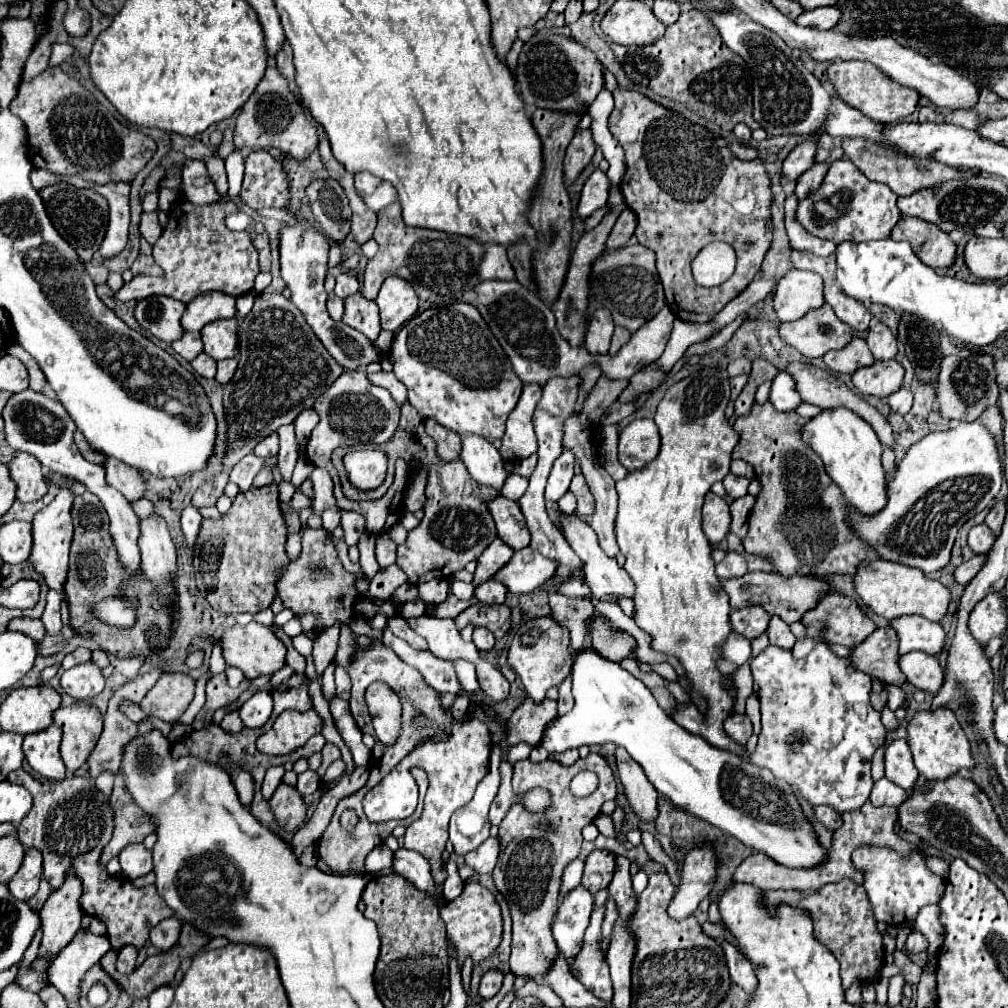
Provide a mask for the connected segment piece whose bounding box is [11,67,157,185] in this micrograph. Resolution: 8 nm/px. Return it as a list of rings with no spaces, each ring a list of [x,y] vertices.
[[[47,67],[31,81],[21,83],[17,97],[11,101],[11,113],[27,127],[29,153],[35,167],[59,175],[81,175],[99,185],[109,181],[133,181],[157,149],[151,137],[121,125],[61,67]]]

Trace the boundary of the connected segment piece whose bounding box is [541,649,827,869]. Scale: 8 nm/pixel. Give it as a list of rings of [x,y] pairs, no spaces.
[[[587,649],[573,657],[573,697],[575,707],[563,715],[555,717],[541,739],[541,747],[545,747],[549,753],[563,753],[567,749],[579,749],[583,745],[603,745],[603,743],[615,743],[643,767],[647,779],[653,783],[653,787],[659,791],[659,795],[667,797],[673,805],[677,805],[683,811],[689,811],[691,815],[699,817],[701,821],[707,821],[721,831],[729,833],[731,837],[739,839],[743,845],[761,851],[769,855],[773,861],[781,863],[783,867],[801,867],[801,869],[813,869],[825,863],[827,849],[819,845],[817,833],[811,825],[811,821],[801,811],[797,797],[787,781],[775,779],[769,769],[753,765],[747,757],[739,757],[731,751],[723,751],[719,747],[709,745],[703,737],[691,735],[683,727],[679,727],[671,715],[667,715],[651,695],[651,691],[635,679],[629,671],[625,671],[621,665],[611,663],[603,659],[601,655],[595,655],[595,651]]]

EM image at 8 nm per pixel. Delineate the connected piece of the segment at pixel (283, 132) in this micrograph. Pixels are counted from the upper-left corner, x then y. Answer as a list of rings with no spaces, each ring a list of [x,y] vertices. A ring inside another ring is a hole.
[[[267,67],[265,77],[249,97],[249,101],[241,107],[241,113],[237,117],[235,125],[235,145],[239,149],[249,147],[277,147],[289,157],[295,159],[305,159],[311,155],[311,151],[317,149],[319,145],[319,135],[317,127],[311,125],[311,121],[305,117],[303,107],[299,107],[297,97],[289,91],[287,79],[279,73],[277,67]]]

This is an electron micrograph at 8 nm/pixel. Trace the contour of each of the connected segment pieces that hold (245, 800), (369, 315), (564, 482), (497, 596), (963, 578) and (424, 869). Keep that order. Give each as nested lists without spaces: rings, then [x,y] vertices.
[[[240,771],[234,778],[235,789],[237,789],[237,795],[239,795],[239,801],[241,805],[249,807],[251,805],[251,799],[253,799],[253,779],[250,773],[246,771]]]
[[[359,293],[347,297],[343,323],[361,331],[371,343],[375,343],[375,339],[379,337],[379,331],[381,331],[377,303],[375,301],[365,301]]]
[[[563,451],[561,457],[553,463],[553,469],[545,487],[545,501],[557,503],[567,493],[569,483],[573,479],[573,463],[575,463],[575,457],[571,455],[571,451]]]
[[[487,581],[487,583],[481,583],[475,589],[475,597],[483,603],[503,603],[505,601],[505,591],[507,591],[507,587],[503,583]]]
[[[975,555],[973,559],[965,561],[963,565],[957,567],[957,571],[955,571],[955,581],[961,583],[961,585],[967,585],[967,583],[981,571],[981,567],[983,567],[985,563],[987,563],[987,555]]]
[[[397,849],[393,853],[393,871],[411,881],[415,887],[431,891],[431,897],[437,897],[437,887],[431,879],[431,869],[427,865],[427,859],[423,859],[423,855],[419,855],[417,851]]]

